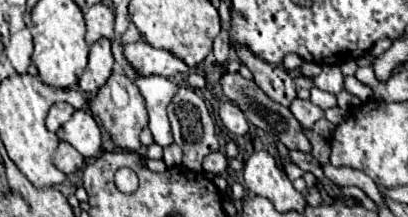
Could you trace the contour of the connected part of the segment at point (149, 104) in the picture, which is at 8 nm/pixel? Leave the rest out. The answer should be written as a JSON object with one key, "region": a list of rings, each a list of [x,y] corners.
{"region":[[[114,47],[114,59],[122,65],[124,73],[136,81],[140,93],[146,99],[146,109],[148,109],[148,127],[154,135],[154,141],[160,147],[168,147],[172,143],[172,131],[170,131],[170,123],[168,123],[168,115],[166,115],[166,105],[170,103],[170,99],[176,93],[176,85],[166,79],[166,77],[158,77],[158,75],[150,75],[150,77],[138,77],[134,75],[134,71],[130,69],[130,65],[126,63],[124,55],[122,55],[122,47]]]}

